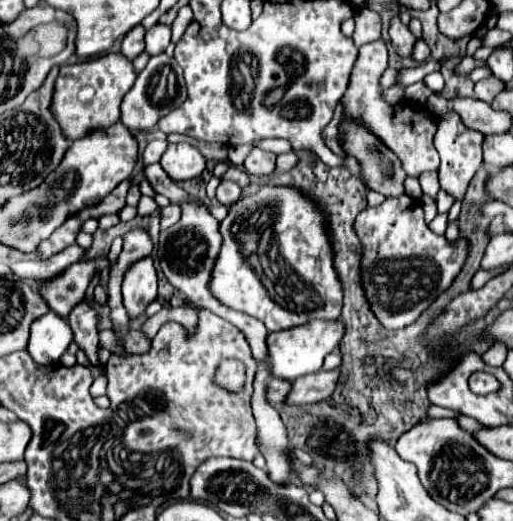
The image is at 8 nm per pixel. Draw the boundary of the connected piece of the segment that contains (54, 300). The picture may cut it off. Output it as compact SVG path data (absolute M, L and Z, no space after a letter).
M106 259L80 261L72 267L68 267L68 271L64 271L60 277L56 277L48 283L42 283L40 293L56 315L60 315L62 319L68 319L74 303L80 303L84 299L86 287L88 287L94 271L104 269L104 267L108 267Z

